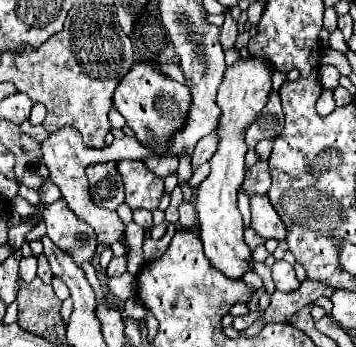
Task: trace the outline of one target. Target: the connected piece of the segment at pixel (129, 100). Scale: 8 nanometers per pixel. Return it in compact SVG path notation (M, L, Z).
M136 63L118 85L114 93L114 107L122 113L126 125L136 133L136 139L152 147L156 155L164 157L168 155L168 145L164 143L164 139L168 139L172 131L184 127L184 119L188 119L190 97L192 95L186 85L168 79L150 63Z

